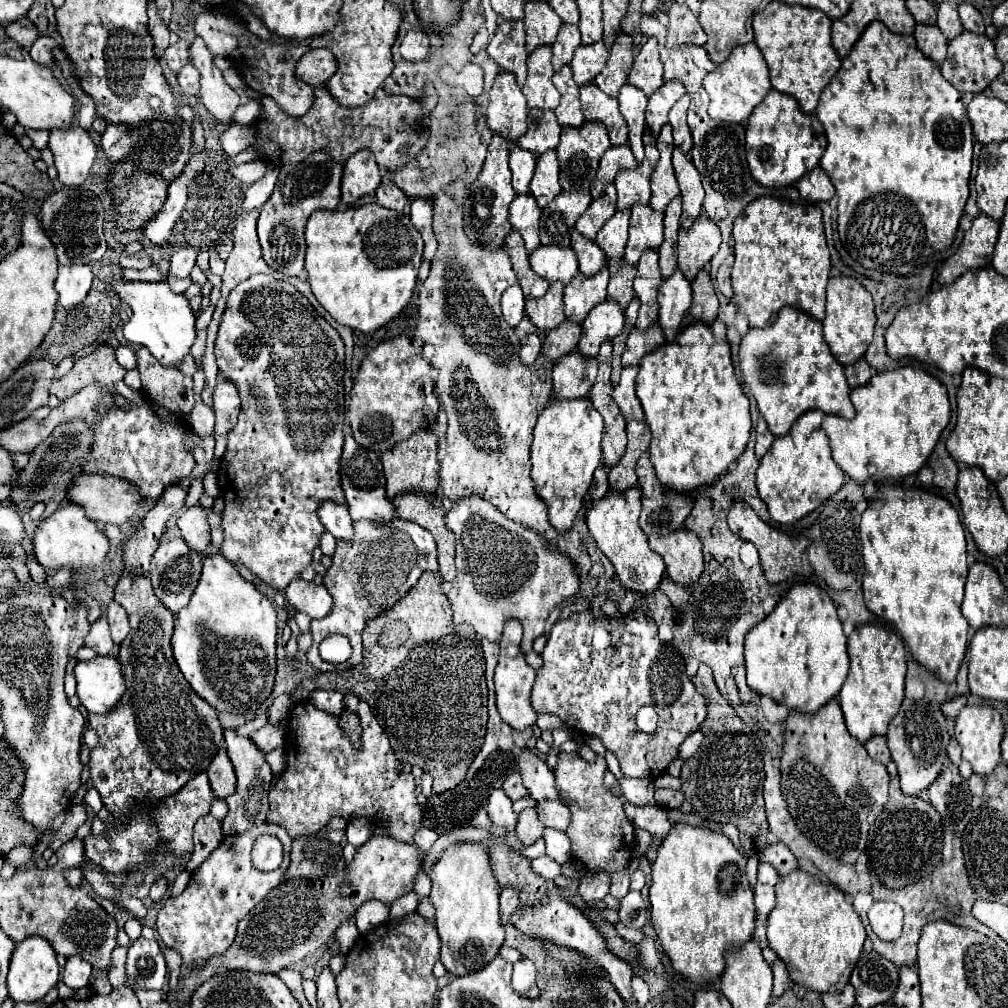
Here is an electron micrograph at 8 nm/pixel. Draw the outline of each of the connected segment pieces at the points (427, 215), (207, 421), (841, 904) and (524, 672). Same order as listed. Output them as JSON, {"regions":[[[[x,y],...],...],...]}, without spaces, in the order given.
{"regions":[[[[415,197],[411,201],[411,213],[409,217],[413,219],[413,225],[421,231],[423,235],[423,241],[425,241],[425,259],[431,261],[435,251],[437,251],[437,241],[435,241],[435,235],[433,235],[433,229],[431,229],[431,221],[433,221],[433,205],[429,199],[421,199],[421,197]]],[[[197,401],[191,413],[187,415],[189,425],[199,433],[201,437],[213,437],[213,427],[215,427],[215,417],[211,415],[211,407],[207,407],[203,401]]],[[[799,869],[781,877],[775,887],[775,897],[777,905],[769,913],[767,939],[769,947],[787,965],[793,983],[817,993],[843,991],[867,939],[865,927],[853,905],[835,887],[821,883]]],[[[517,619],[507,621],[505,631],[503,631],[503,639],[499,641],[501,647],[501,655],[499,655],[499,663],[495,669],[495,689],[497,689],[497,711],[501,715],[501,719],[505,723],[509,723],[513,729],[527,729],[533,727],[537,721],[537,713],[531,707],[529,695],[531,695],[531,687],[535,681],[535,669],[531,665],[527,665],[523,651],[519,649],[521,643],[521,623]]]]}

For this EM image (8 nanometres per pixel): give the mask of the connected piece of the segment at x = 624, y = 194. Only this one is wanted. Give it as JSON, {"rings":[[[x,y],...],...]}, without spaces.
{"rings":[[[645,131],[643,135],[643,145],[645,145],[645,159],[639,167],[621,171],[615,179],[617,187],[617,209],[625,211],[631,209],[637,203],[649,205],[651,197],[651,173],[655,171],[655,165],[659,161],[659,151],[657,151],[657,139],[651,135],[651,131]]]}

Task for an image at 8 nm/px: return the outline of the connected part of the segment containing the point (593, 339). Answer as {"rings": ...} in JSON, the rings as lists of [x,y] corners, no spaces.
{"rings":[[[603,301],[599,303],[585,321],[581,323],[581,339],[577,351],[583,357],[597,357],[601,343],[607,339],[613,339],[621,333],[623,329],[623,311],[617,307],[613,301]]]}

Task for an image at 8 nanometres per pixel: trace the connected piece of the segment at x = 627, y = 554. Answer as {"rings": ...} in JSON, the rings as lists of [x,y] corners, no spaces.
{"rings":[[[639,487],[627,489],[623,493],[609,491],[603,499],[593,503],[591,511],[587,513],[587,527],[599,551],[613,563],[615,573],[621,579],[621,585],[629,591],[649,595],[661,583],[663,573],[665,573],[665,563],[661,555],[649,549],[647,537],[637,523],[639,513],[641,513],[641,489]]]}

